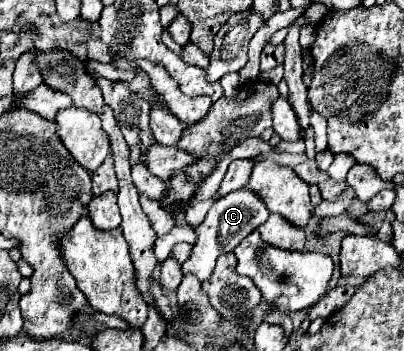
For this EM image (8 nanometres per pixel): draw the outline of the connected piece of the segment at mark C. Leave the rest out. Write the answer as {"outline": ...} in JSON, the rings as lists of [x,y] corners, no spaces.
{"outline":[[[241,188],[235,192],[229,192],[227,196],[221,196],[209,210],[209,214],[205,216],[205,220],[195,228],[197,240],[191,248],[189,258],[181,264],[183,274],[193,274],[197,276],[201,282],[207,280],[207,276],[211,276],[213,268],[215,268],[215,260],[219,254],[223,252],[231,252],[247,234],[251,234],[259,224],[263,224],[269,218],[269,212],[265,208],[265,204],[261,202],[261,198],[249,190],[249,188]]]}

